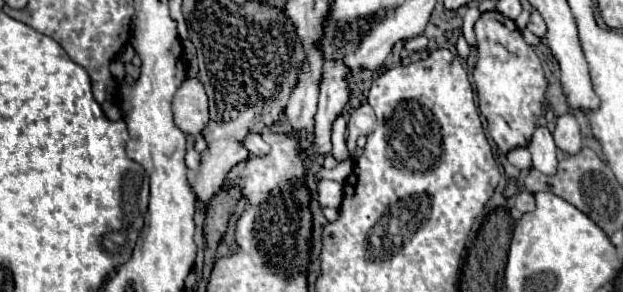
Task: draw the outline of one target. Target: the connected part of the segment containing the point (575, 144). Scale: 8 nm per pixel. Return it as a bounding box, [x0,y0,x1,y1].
[553,112,583,154]

